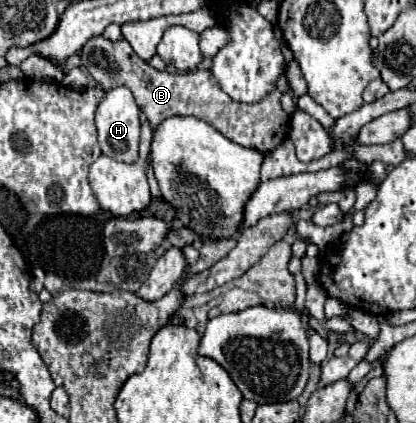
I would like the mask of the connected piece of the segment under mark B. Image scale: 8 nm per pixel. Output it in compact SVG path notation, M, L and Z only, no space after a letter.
M102 35L86 41L86 45L80 49L80 59L102 89L126 85L134 93L136 103L144 109L152 129L156 129L158 123L162 123L172 115L192 115L218 129L226 139L242 147L256 149L260 153L268 153L274 147L278 147L290 129L290 117L280 107L278 89L274 89L274 93L268 93L258 103L238 103L222 91L222 87L218 85L218 81L214 81L214 75L210 71L206 69L194 69L186 73L156 71L130 49L130 43L126 39L110 41Z

